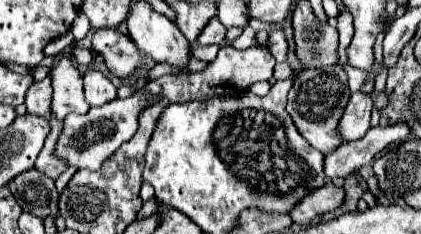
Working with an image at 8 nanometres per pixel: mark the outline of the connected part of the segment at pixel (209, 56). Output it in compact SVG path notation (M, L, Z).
M212 44L212 46L196 46L192 54L202 62L212 62L216 58L216 54L218 54L218 46L216 44Z

